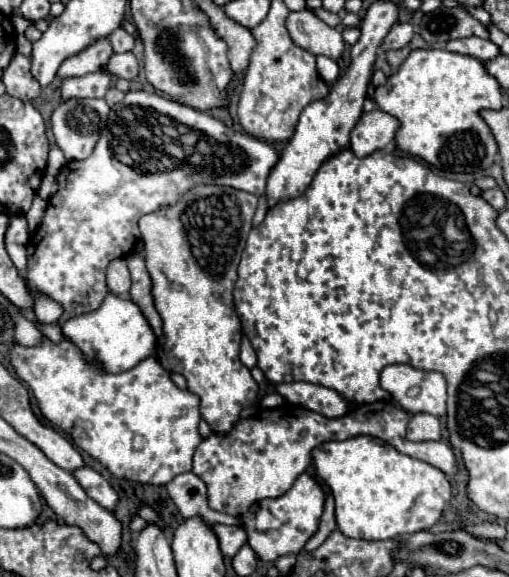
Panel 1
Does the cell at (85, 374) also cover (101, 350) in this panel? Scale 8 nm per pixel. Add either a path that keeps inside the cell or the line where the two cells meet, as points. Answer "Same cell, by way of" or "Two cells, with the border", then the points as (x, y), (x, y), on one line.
Two cells, with the border (64, 338), (67, 338), (81, 350), (87, 363), (98, 366), (104, 372), (112, 374), (122, 373), (132, 369), (139, 363)

